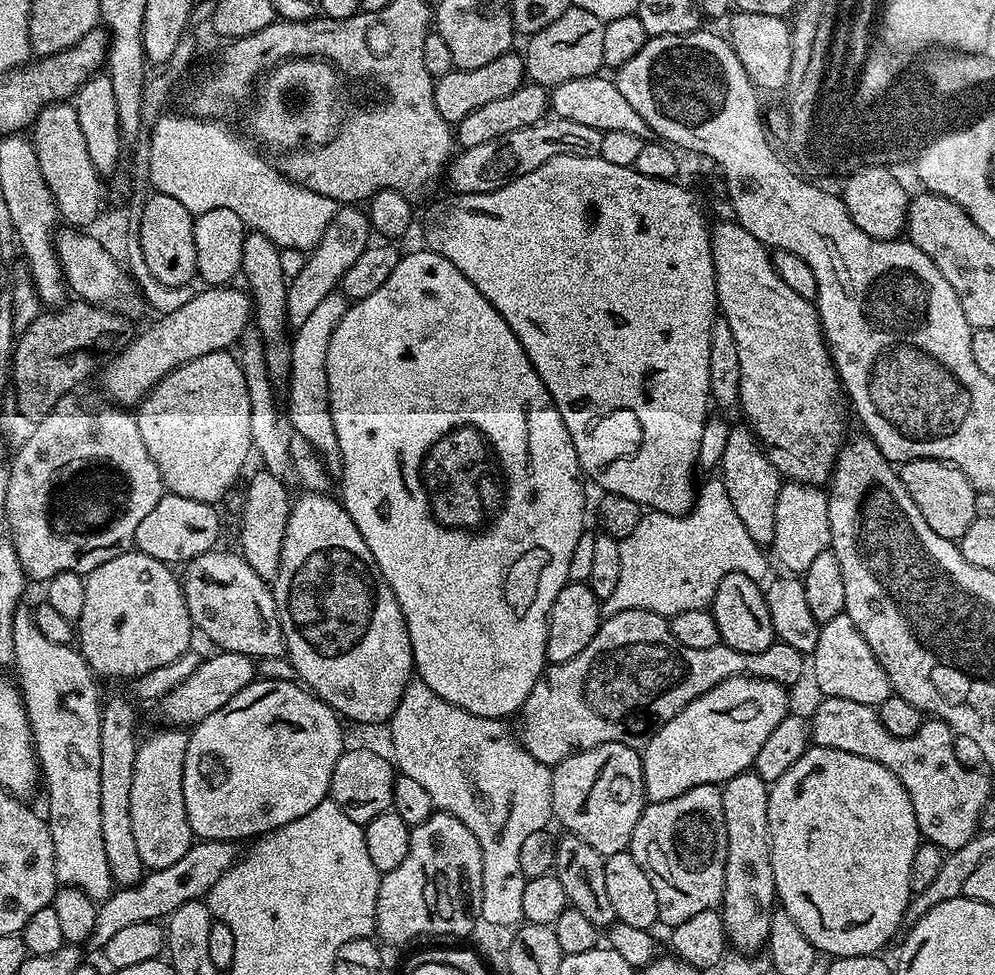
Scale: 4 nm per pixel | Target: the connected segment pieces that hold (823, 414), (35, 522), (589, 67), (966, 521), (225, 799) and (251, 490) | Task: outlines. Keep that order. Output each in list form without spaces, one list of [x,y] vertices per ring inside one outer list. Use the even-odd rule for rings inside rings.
[[[729,222],[720,224],[711,229],[712,257],[714,258],[714,274],[716,275],[716,303],[722,318],[730,326],[730,334],[734,334],[734,342],[738,342],[738,366],[740,367],[740,399],[738,408],[744,411],[746,424],[751,429],[756,439],[764,445],[770,462],[779,470],[785,481],[798,484],[815,484],[824,486],[829,483],[830,477],[836,466],[836,457],[846,443],[844,436],[844,404],[846,408],[846,396],[842,391],[840,375],[836,372],[836,366],[832,363],[832,354],[828,351],[828,342],[824,339],[824,327],[820,324],[820,313],[813,301],[802,298],[802,294],[794,294],[782,278],[778,278],[778,270],[774,270],[769,249],[754,238],[754,234],[747,232],[741,224]]]
[[[76,394],[64,396],[52,407],[47,416],[39,421],[23,437],[20,449],[7,465],[9,485],[6,491],[6,510],[8,511],[7,535],[17,551],[18,562],[29,581],[47,582],[54,574],[78,572],[87,574],[98,570],[102,562],[110,562],[110,558],[118,558],[134,545],[134,530],[138,530],[142,518],[158,506],[158,502],[166,495],[162,482],[162,474],[158,474],[158,466],[154,466],[154,458],[150,458],[150,450],[146,450],[146,442],[142,442],[142,430],[138,430],[138,422],[131,411],[111,403],[99,404],[96,400],[83,400]],[[68,484],[76,484],[76,500],[100,500],[96,504],[96,512],[104,512],[104,496],[108,496],[108,528],[104,532],[56,532],[52,524],[48,524],[48,500],[56,504],[56,496],[64,500],[64,488]]]
[[[575,6],[568,8],[562,18],[554,18],[550,26],[527,37],[528,49],[523,49],[524,70],[533,84],[555,86],[574,78],[595,76],[605,67],[602,58],[602,34],[605,21],[594,18],[586,10]]]
[[[908,460],[899,465],[898,471],[902,486],[906,486],[910,498],[914,498],[914,506],[922,510],[922,518],[926,518],[930,530],[934,530],[934,534],[942,534],[942,538],[947,540],[958,542],[964,537],[978,515],[978,493],[966,474],[943,460]]]
[[[257,678],[253,680],[250,686],[238,690],[238,694],[234,694],[234,698],[230,698],[230,702],[226,702],[226,706],[214,710],[214,714],[210,714],[202,723],[195,725],[188,738],[182,790],[184,791],[186,814],[192,827],[193,837],[200,840],[241,842],[240,840],[249,839],[248,841],[251,841],[253,838],[263,836],[266,832],[273,832],[276,828],[281,828],[298,818],[302,818],[302,814],[310,814],[310,810],[314,810],[314,806],[318,806],[323,800],[329,799],[328,791],[330,790],[330,778],[334,774],[334,766],[338,766],[338,758],[346,751],[344,732],[340,729],[340,724],[342,725],[342,720],[338,713],[329,704],[324,703],[319,696],[299,683]]]
[[[259,470],[248,480],[248,489],[244,492],[244,509],[240,512],[240,548],[239,555],[262,579],[275,581],[278,566],[282,558],[282,542],[286,538],[286,522],[290,518],[294,500],[288,491],[289,485],[280,477],[266,470]]]

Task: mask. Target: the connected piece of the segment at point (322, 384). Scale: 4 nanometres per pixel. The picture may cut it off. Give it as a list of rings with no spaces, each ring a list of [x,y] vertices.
[[[334,291],[308,315],[306,322],[294,330],[291,337],[292,353],[290,354],[290,374],[286,381],[288,387],[288,412],[286,408],[287,423],[292,429],[311,446],[312,451],[324,463],[324,471],[329,477],[339,477],[342,470],[342,454],[338,446],[338,434],[334,434],[334,418],[330,410],[328,397],[328,375],[326,374],[326,354],[330,350],[330,338],[342,322],[346,314],[349,301],[339,291]]]

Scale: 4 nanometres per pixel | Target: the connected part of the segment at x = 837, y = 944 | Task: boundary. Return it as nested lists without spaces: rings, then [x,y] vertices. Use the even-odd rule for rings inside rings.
[[[809,747],[808,751],[770,785],[768,790],[768,845],[772,851],[772,869],[774,870],[774,882],[776,883],[776,899],[779,907],[794,922],[798,922],[798,930],[810,938],[817,953],[828,958],[841,956],[875,956],[881,950],[883,944],[892,940],[892,935],[904,924],[904,912],[908,902],[914,893],[910,886],[910,866],[914,862],[914,854],[922,842],[920,827],[914,814],[914,806],[908,797],[908,791],[902,786],[902,782],[891,772],[886,770],[878,762],[870,758],[862,758],[858,754],[846,754],[846,750],[834,750],[833,748]]]

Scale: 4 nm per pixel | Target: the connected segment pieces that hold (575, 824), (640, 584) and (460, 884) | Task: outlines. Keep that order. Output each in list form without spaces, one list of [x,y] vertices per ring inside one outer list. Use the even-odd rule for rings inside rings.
[[[615,740],[594,746],[585,752],[576,752],[552,768],[552,815],[564,827],[565,833],[577,836],[582,842],[594,846],[607,858],[625,851],[631,845],[634,826],[646,807],[644,794],[644,761],[637,749]]]
[[[715,479],[704,488],[708,496],[701,500],[699,497],[691,511],[683,516],[645,511],[638,527],[620,541],[622,571],[614,594],[602,602],[605,617],[622,610],[650,610],[671,618],[682,614],[682,610],[708,608],[718,582],[726,574],[741,572],[754,581],[763,581],[768,560],[770,564],[769,553],[750,538],[746,526],[742,526],[742,518],[734,510],[734,502],[730,502],[730,494],[726,494],[723,479]]]
[[[433,811],[431,818],[412,828],[410,850],[402,863],[381,875],[378,936],[392,944],[404,944],[415,936],[466,935],[480,920],[483,865],[478,838],[450,813]]]

